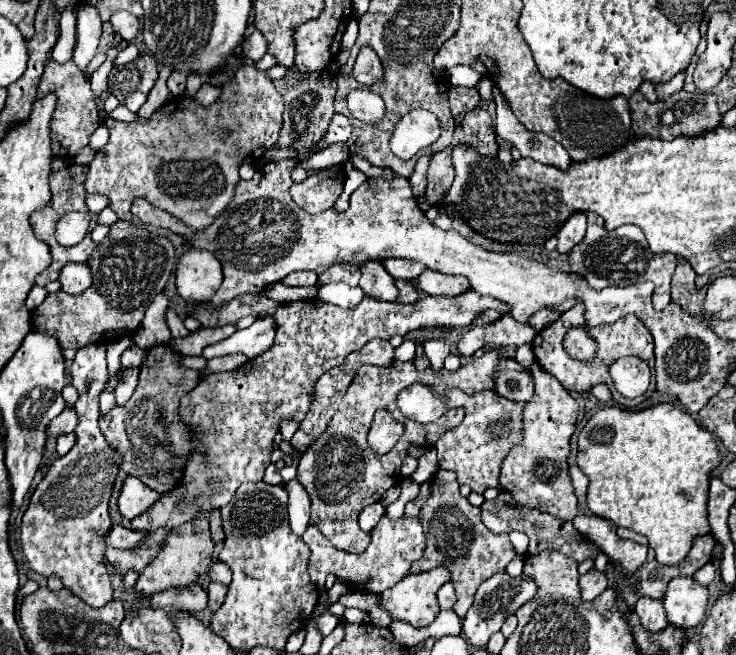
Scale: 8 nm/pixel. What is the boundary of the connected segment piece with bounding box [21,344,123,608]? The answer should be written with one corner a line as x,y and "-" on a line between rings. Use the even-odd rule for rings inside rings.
89,344
77,350
69,368
71,384
79,392
75,410
79,426
75,428
77,442
61,458
57,458
45,478
31,496
31,504
21,522
21,544
33,572
49,578
61,578
63,586
79,596
91,608
103,608
113,600
111,578
105,564
105,536
113,522
109,518
109,498
117,480
121,458
111,448
99,430
99,394
107,384
105,344
-
91,378
91,384
87,384

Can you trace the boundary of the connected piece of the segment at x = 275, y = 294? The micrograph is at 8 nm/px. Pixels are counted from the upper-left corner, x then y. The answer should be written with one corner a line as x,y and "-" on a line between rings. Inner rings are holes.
282,282
269,285
265,288
265,293
268,298
278,303
289,303
293,301
314,300
317,294
318,287
288,287

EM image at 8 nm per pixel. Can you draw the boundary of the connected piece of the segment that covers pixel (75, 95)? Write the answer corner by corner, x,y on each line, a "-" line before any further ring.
53,60
47,62
45,74
41,80
41,92
37,96
45,94
55,94
57,96
57,108
53,112
51,120
51,148
53,156
65,158
75,154
79,148
89,144
89,136
99,128
99,116
93,100
93,92
81,70
73,62
57,64

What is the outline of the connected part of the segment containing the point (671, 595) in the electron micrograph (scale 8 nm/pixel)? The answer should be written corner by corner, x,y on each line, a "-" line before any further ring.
693,578
671,580
663,596
669,624
685,630
695,628
705,618
707,600
709,600
707,586
697,584

